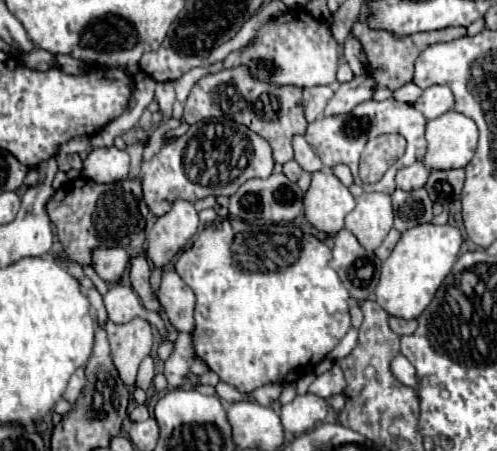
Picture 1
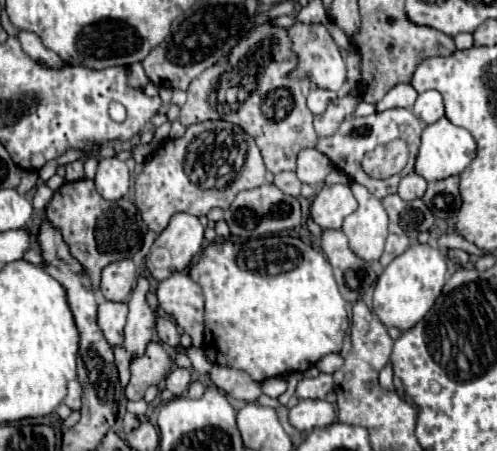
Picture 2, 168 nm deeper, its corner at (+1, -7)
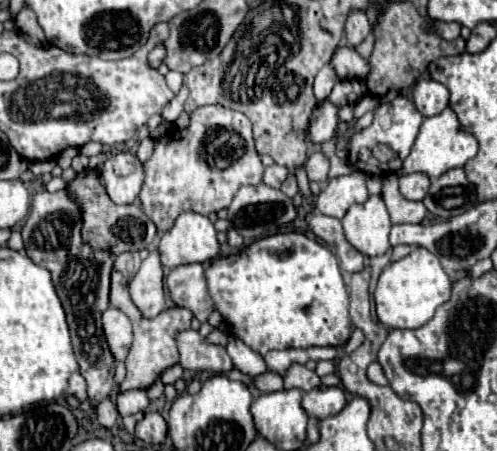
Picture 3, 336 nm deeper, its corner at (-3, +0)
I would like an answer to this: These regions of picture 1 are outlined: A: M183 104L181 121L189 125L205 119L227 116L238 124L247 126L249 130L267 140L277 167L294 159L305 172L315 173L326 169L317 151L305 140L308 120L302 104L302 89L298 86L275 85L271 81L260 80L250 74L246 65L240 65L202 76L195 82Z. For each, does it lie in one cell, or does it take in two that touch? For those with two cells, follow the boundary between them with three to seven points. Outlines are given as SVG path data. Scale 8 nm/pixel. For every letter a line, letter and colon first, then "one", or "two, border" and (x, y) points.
A: two, border (303, 135), (297, 134), (291, 140), (294, 158)

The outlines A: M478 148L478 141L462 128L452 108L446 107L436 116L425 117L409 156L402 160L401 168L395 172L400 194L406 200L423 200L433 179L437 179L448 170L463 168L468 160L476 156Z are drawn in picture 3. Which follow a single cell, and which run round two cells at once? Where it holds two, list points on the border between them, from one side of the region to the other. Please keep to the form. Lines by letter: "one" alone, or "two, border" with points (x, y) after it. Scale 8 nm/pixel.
A: two, border (398, 177), (402, 173), (420, 171), (431, 180)

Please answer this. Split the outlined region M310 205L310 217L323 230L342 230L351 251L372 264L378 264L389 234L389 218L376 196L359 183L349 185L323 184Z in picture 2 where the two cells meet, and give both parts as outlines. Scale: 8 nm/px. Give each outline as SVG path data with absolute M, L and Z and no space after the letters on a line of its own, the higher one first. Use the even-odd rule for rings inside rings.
M359 183L349 186L358 203L356 211L344 218L341 230L351 251L372 264L378 264L389 234L389 218L376 196Z
M323 184L310 205L310 217L323 230L341 230L344 218L356 211L358 203L349 185Z

